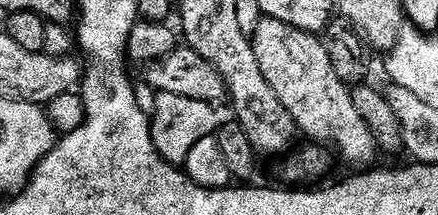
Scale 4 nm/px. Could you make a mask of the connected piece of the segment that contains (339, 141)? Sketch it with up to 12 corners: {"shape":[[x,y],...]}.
{"shape":[[262,17],[255,61],[306,140],[379,148],[324,42]]}

